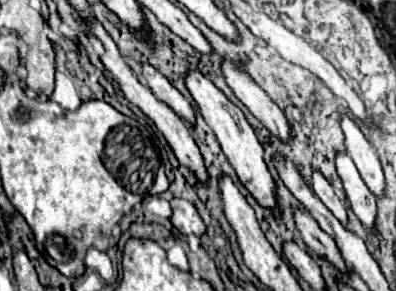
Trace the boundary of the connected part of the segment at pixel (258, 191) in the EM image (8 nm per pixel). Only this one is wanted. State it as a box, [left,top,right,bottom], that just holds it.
[186,72,278,212]

